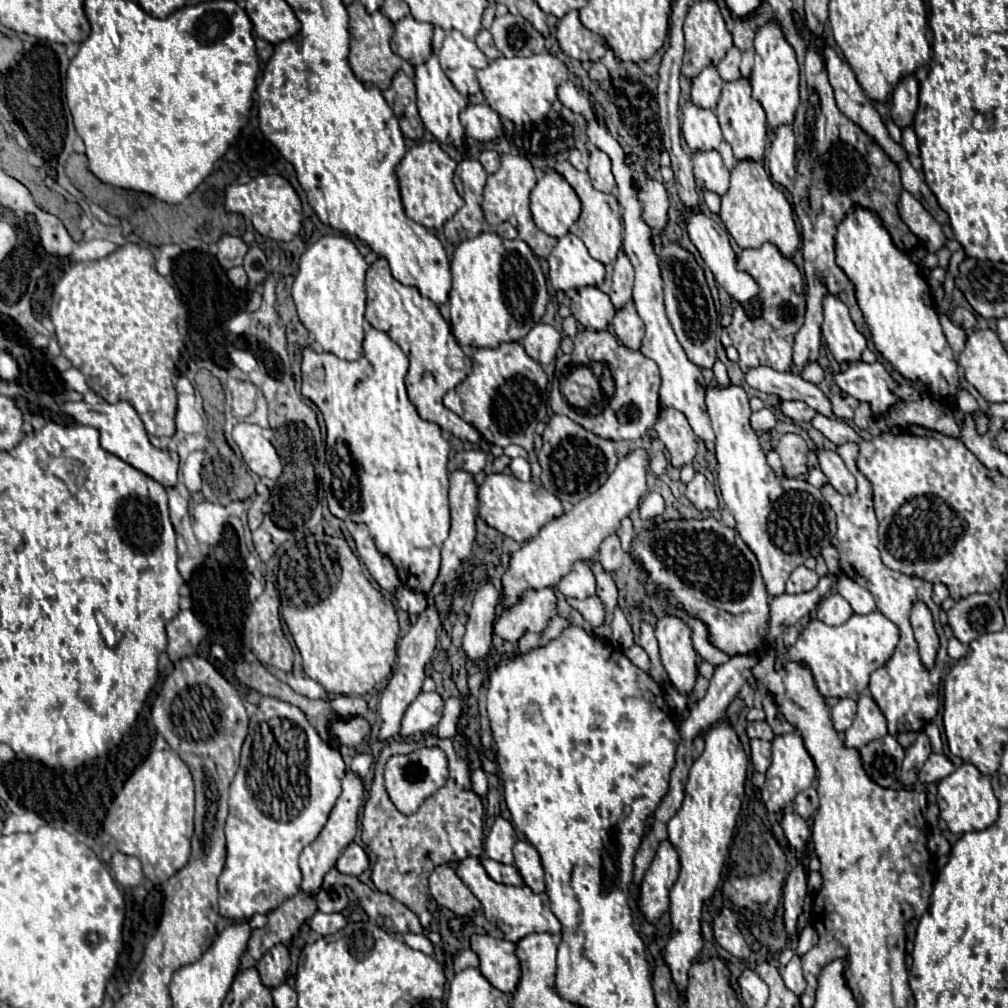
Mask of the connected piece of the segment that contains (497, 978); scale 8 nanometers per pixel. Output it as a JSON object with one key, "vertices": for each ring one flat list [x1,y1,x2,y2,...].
{"vertices":[[472,935,470,947,480,957,480,971,484,977,502,993,514,993,520,981,516,945,490,935]]}

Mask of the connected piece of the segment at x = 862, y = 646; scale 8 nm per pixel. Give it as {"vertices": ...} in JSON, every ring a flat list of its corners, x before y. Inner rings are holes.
{"vertices":[[872,611,868,615,852,615,850,621,838,627,828,627,818,619,812,619,802,629,798,641,792,647,776,649,774,669,782,669,788,663,802,663,810,669,814,683,824,697,858,699,868,691,870,673,890,659,898,639,898,627,880,611]]}

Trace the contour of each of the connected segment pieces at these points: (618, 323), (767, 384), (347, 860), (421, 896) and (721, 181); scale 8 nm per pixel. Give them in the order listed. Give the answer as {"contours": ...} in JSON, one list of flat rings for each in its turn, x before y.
{"contours":[[[626,305,624,309,616,311,614,317,614,331,616,337,622,341,622,345,626,345,628,349,638,351,642,347,642,333,644,333,644,323,638,317,634,305]],[[760,365,760,367,754,367,754,369,746,371,746,383,752,389,764,391,764,393,774,393,782,401,804,401,812,409,816,409,818,413,822,413,826,417,832,417,828,397,816,385,804,381,798,375,780,373,780,371,774,371,770,367]],[[350,843,342,853,342,857,336,861,336,867,340,869,340,873,346,875,362,875,370,867,370,861,366,851,360,845]],[[426,735,424,739,417,739,415,741,416,744,422,742,424,747,434,747,434,745,438,745,438,747,446,753,450,775,448,775,446,785,444,785,442,789,438,789,434,795,430,795,430,797,422,803,422,807,420,807,416,813,412,813,412,815,400,813,400,811,394,807,394,803,388,799,388,793,386,793,386,787,384,787,384,765,386,765,386,761,388,761,388,743,386,743,384,749,382,749,382,753,380,753,380,757,378,757,378,761,376,761,376,777,374,777,374,781,372,781,370,797,368,797,366,805,364,805,364,815,362,815,362,841,364,841,364,843,368,845,368,849,376,855,376,863,374,863,374,867,372,867,372,881,374,881,374,885,376,885,376,889,382,891,382,893,392,895,396,901,402,901,410,911,414,911,414,913,420,917,420,923,422,923,424,929,426,929,426,927,430,925,430,921,432,921,432,917,430,917,430,913,428,913,428,875,432,873,432,869,434,869,436,865,442,865,442,863,458,863,460,859,464,859,464,857,468,857,468,855,480,855,480,853,482,853,482,837,484,837,484,835,482,835,482,817,484,817,484,805,482,805,480,797,474,795,472,789,470,789,470,769,468,769,468,761,466,761,466,743,468,743,468,741,466,741,462,735,456,735,456,741,458,741,460,745,464,745,464,747,454,747,454,739,438,739,436,735]],[[714,149,696,151,696,153,692,153,692,163,694,163,694,177,700,187,710,189,718,195,726,193,730,171,724,167,718,151,714,151]]]}

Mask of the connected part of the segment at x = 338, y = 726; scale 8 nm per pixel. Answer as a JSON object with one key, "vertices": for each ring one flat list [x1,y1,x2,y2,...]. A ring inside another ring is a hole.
{"vertices":[[352,717,348,721,332,721,330,731,334,739,340,741,340,745,358,747,364,741,364,735,368,733,368,721,362,717]]}

